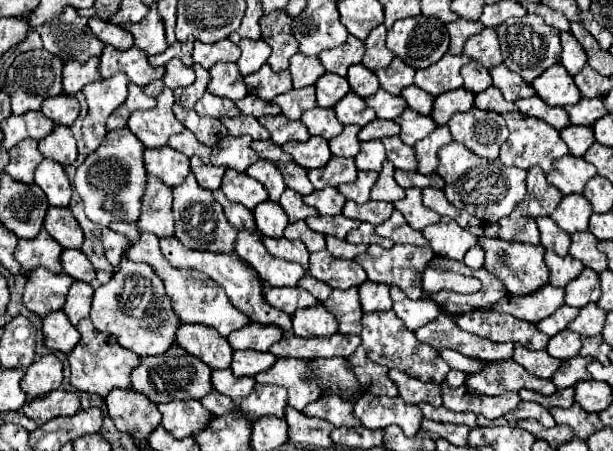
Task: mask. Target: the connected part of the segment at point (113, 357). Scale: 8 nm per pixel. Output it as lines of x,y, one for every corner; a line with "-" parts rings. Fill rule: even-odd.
89,318
81,320
77,324
77,330
81,332
81,342
69,352
69,368
71,368
71,386
79,392
93,392
105,398
113,388
133,388
131,384
131,372
139,366
141,358
139,354
121,348
109,334
99,332

